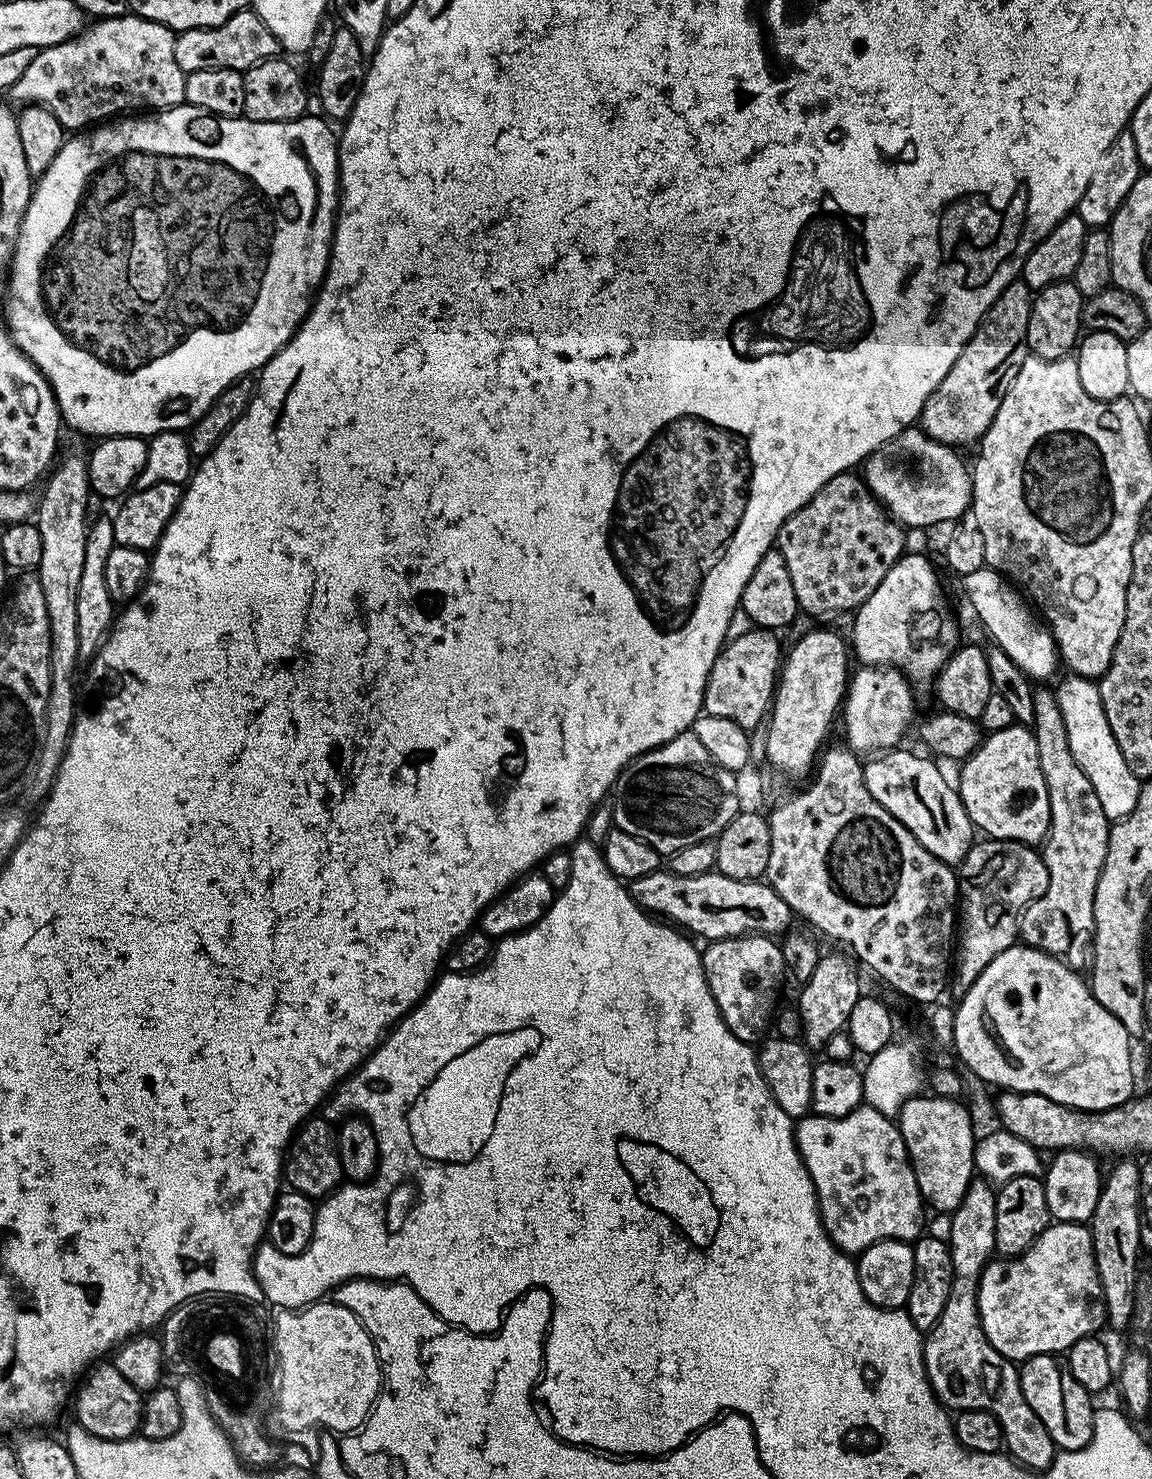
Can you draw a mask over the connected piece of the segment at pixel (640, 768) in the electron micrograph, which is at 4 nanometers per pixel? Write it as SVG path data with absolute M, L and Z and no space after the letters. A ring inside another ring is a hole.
M691 730L683 732L670 738L670 742L634 758L621 770L610 793L613 825L626 834L634 834L634 838L642 838L642 842L654 846L654 850L661 854L671 854L703 840L712 840L741 811L736 780L733 773L719 768L710 754L706 754L706 746L698 742Z

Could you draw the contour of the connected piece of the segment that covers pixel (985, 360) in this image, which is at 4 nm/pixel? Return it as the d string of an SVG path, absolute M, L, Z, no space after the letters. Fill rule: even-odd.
M1023 279L1013 280L1002 294L986 310L981 318L976 332L966 342L962 354L954 362L952 369L938 382L938 386L930 394L930 398L924 403L924 409L920 412L919 427L923 428L929 440L937 440L943 444L961 446L960 444L975 445L986 434L990 422L994 420L994 414L998 414L998 406L1002 406L1002 398L1006 390L1010 390L1010 382L1018 374L1022 362L1030 354L1028 351L1028 327L1030 326L1030 314L1032 313L1033 289L1024 283Z

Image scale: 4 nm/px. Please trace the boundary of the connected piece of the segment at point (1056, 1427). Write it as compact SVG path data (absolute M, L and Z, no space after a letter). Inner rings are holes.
M1056 1354L1032 1356L1019 1365L1018 1371L1022 1394L1026 1394L1030 1410L1042 1418L1042 1426L1046 1426L1053 1445L1065 1452L1086 1447L1092 1437L1093 1397L1085 1388L1078 1386L1067 1363Z

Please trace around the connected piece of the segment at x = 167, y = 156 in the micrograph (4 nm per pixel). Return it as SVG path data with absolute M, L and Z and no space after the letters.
M185 102L176 108L165 108L155 114L140 114L135 118L120 118L115 122L104 122L83 134L72 134L65 139L62 150L58 150L58 158L54 158L54 162L35 181L32 196L28 200L28 208L24 211L20 236L16 240L16 250L12 253L10 265L12 281L8 284L8 305L5 306L4 312L8 315L6 323L8 331L12 334L12 341L28 355L30 362L34 362L34 366L38 366L38 370L50 382L60 407L61 421L67 427L69 424L74 431L85 432L88 436L96 436L95 438L109 436L151 438L159 432L187 430L191 428L195 420L202 418L202 414L206 414L210 402L214 402L214 398L218 398L218 394L222 394L222 390L226 390L226 386L230 386L238 378L263 368L264 363L275 352L282 350L282 346L286 346L286 342L292 339L298 325L303 322L308 314L308 309L312 307L313 299L324 282L324 275L328 269L328 258L332 255L332 229L336 226L338 207L340 153L337 133L335 131L332 133L331 127L333 128L333 125L327 119L316 114L305 114L299 120L287 120L286 122L258 122L238 116L216 116L212 112Z

